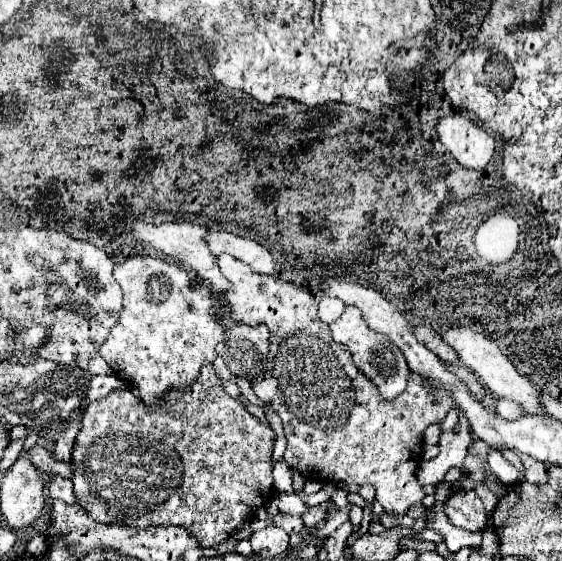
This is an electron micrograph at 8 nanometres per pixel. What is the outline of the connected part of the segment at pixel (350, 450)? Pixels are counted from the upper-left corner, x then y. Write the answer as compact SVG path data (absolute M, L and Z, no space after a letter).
M220 255L218 267L234 285L234 291L226 293L234 321L250 325L264 323L270 329L268 373L262 381L252 381L252 391L258 399L270 403L272 411L280 415L284 423L284 435L288 441L284 461L304 479L332 479L356 485L372 485L376 489L376 501L390 513L394 511L398 515L404 515L410 505L422 501L422 485L416 481L416 469L422 455L422 435L428 425L442 423L446 413L452 409L448 393L440 391L438 397L438 391L428 391L422 385L420 375L412 373L404 393L392 401L382 401L374 383L354 367L348 349L336 343L330 335L328 325L318 319L318 303L310 291L270 275L254 273L248 265L236 261L230 255Z

